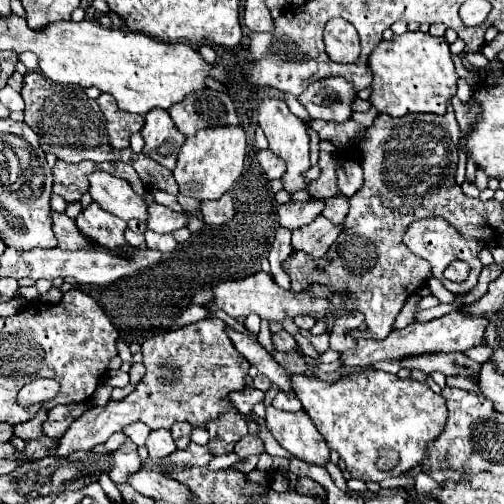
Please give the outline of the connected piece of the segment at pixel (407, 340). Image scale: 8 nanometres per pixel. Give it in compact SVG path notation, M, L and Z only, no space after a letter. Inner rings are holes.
M453 310L453 312L449 312L441 318L435 318L431 322L425 322L425 324L413 322L413 324L405 326L403 330L395 330L381 342L359 338L355 348L351 348L351 352L341 354L341 360L343 360L343 366L365 368L365 366L379 362L379 360L401 360L405 356L425 354L425 352L465 352L473 346L483 344L485 328L487 328L485 316L463 316L461 310Z

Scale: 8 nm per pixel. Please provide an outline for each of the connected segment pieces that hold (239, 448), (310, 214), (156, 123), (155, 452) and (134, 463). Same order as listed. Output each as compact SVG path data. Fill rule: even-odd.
M243 436L233 450L237 456L241 458L249 458L253 454L261 454L263 452L263 440L259 436Z
M309 200L309 202L287 202L287 204L281 204L277 206L277 214L279 214L279 224L289 228L289 230L295 230L295 228L301 228L309 222L313 222L321 212L323 212L323 206L325 202L323 200Z
M155 108L145 116L145 126L141 130L145 146L143 154L165 166L167 170L175 168L179 148L185 142L185 136L175 128L167 110Z
M151 430L145 446L149 450L149 458L151 460L165 458L165 456L169 456L169 454L173 454L177 450L175 442L173 442L173 436L171 436L169 430Z
M125 438L125 442L111 454L109 460L109 478L115 484L125 484L127 478L141 468L141 458L137 454L137 446Z

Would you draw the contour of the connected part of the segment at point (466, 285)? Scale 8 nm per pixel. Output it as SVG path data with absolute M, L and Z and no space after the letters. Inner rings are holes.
M423 218L423 220L413 222L413 224L407 228L407 232L405 232L405 236L403 236L403 244L405 244L415 256L419 256L419 258L423 258L423 260L427 260L427 262L431 264L432 276L435 276L449 292L453 292L453 294L459 296L459 294L467 294L469 290L475 288L477 278L479 278L479 272L481 272L481 268L483 268L483 264L481 264L479 258L477 258L479 250L485 248L485 242L483 242L483 240L467 240L465 236L459 236L459 232L457 232L455 228L451 228L451 224L447 224L447 220L441 220L441 218ZM453 260L463 260L463 262L467 262L467 264L471 266L469 278L467 278L465 282L461 282L461 284L455 284L455 282L449 282L449 280L443 278L445 268L447 268Z

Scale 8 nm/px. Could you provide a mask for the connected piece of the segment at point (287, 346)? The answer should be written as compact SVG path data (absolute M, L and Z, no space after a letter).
M281 330L277 334L271 334L271 342L273 342L275 350L279 350L279 352L297 350L297 342L295 342L295 338L287 330Z

